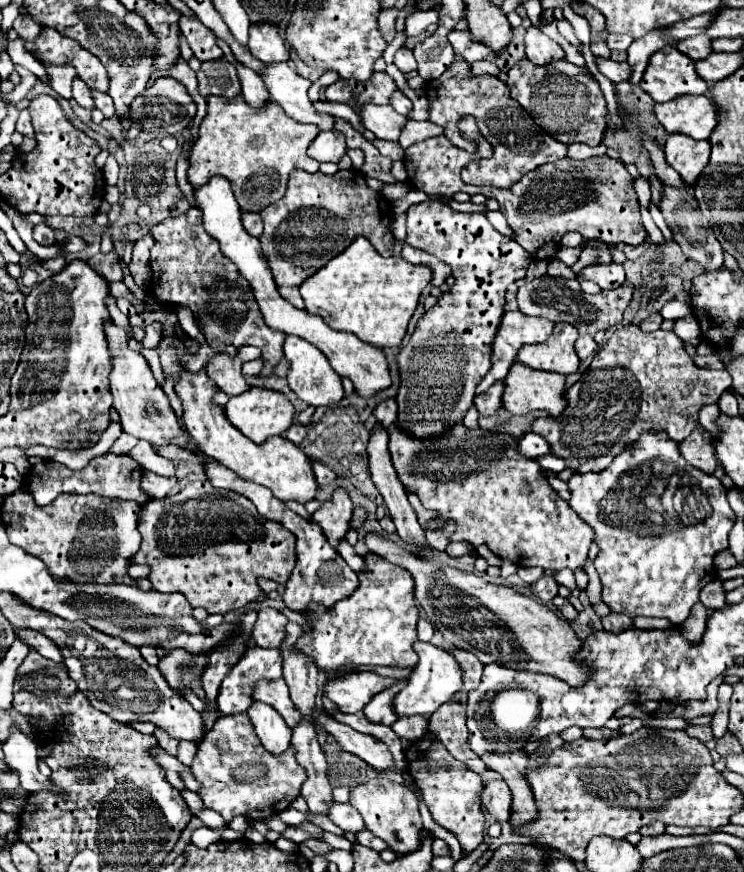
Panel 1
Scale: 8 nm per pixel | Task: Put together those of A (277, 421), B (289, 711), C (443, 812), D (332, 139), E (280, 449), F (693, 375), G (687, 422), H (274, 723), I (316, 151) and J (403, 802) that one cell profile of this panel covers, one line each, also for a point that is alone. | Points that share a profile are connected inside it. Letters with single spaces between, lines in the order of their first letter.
A
B
C
D I
E
F G
H
J

